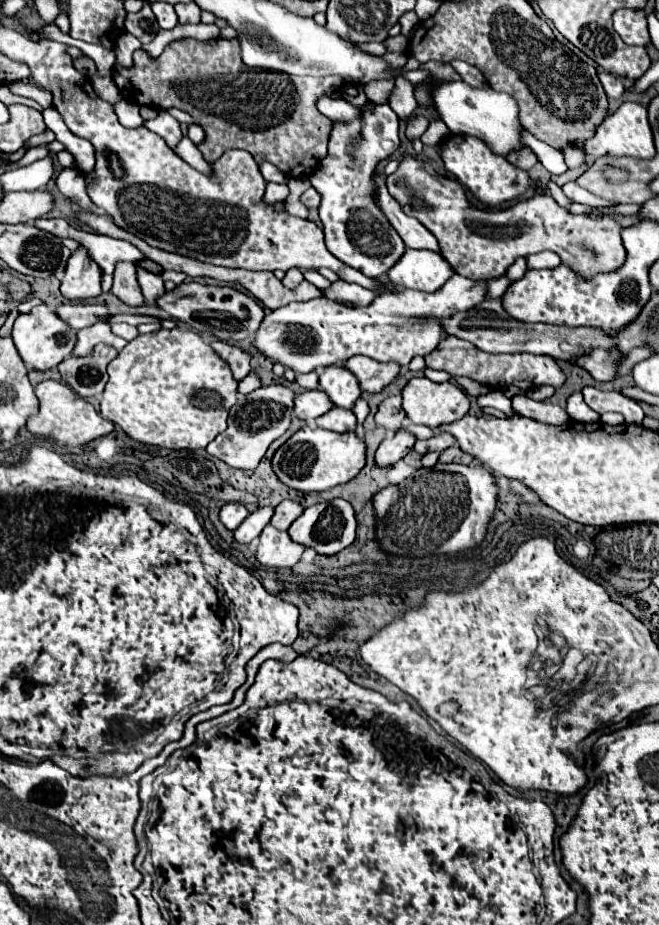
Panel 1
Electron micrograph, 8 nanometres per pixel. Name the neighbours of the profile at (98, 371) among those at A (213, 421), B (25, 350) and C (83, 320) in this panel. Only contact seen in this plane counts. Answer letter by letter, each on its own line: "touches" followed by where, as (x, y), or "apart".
A: touches (107, 374)
B: touches (63, 360)
C: apart

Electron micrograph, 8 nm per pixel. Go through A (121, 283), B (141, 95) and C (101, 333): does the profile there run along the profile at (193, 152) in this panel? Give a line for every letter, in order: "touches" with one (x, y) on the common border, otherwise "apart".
A: apart
B: touches (202, 154)
C: apart

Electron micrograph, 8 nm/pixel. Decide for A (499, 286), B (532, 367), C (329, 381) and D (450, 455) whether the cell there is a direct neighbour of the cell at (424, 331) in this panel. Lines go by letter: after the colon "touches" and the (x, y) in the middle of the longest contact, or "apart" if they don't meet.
A: touches (487, 290)
B: touches (433, 349)
C: touches (331, 364)
D: apart

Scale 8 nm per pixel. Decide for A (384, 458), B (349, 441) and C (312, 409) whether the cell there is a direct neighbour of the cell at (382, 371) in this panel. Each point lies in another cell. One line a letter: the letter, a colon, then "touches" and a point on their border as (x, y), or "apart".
A: apart
B: apart
C: apart

